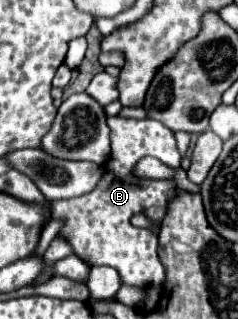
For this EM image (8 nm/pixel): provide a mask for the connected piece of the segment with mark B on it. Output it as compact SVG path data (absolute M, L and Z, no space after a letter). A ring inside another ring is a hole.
M110 116L110 140L112 154L106 162L106 170L100 178L100 184L84 196L70 200L54 200L52 217L64 220L58 235L63 236L76 248L82 260L88 260L92 266L112 266L120 272L124 284L164 284L164 266L158 258L158 236L146 228L132 228L132 214L144 212L148 218L162 222L166 214L166 202L174 196L176 184L170 180L142 180L132 174L134 164L144 156L154 156L160 162L180 168L180 154L176 148L174 132L158 120L134 120L122 116Z

